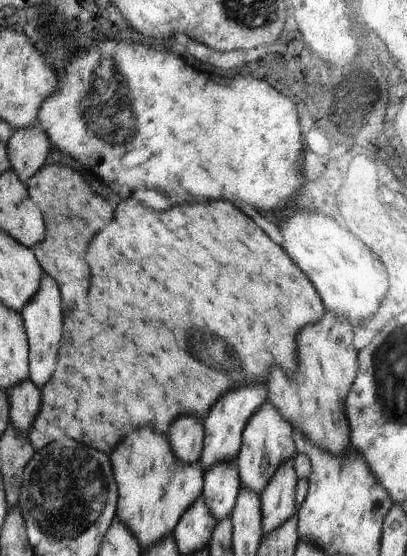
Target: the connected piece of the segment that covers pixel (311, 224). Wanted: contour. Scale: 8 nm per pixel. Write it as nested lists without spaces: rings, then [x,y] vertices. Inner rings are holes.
[[[297,212],[279,224],[279,232],[283,236],[281,248],[285,248],[285,252],[305,268],[309,280],[317,284],[327,312],[346,318],[353,326],[373,316],[389,288],[388,272],[378,256],[348,228],[321,213]]]

